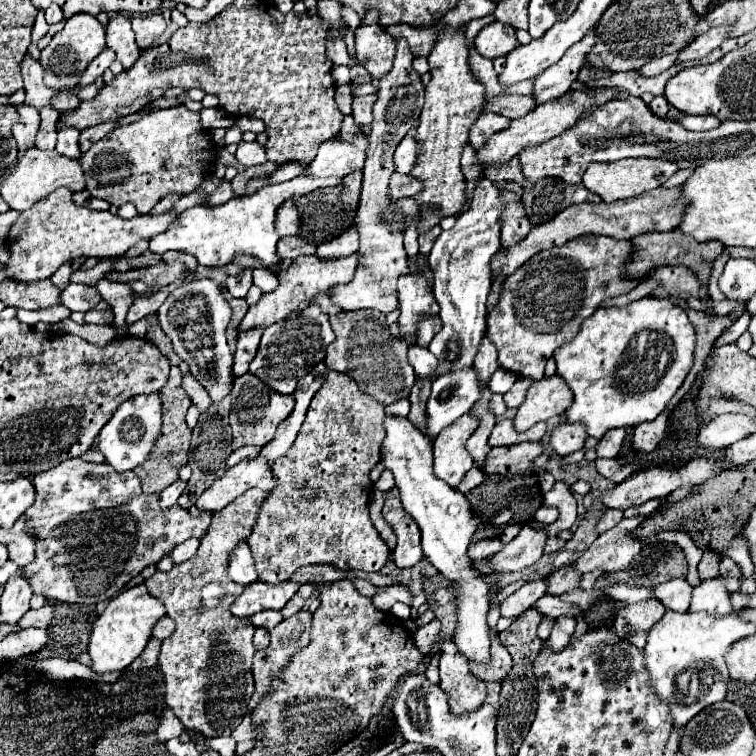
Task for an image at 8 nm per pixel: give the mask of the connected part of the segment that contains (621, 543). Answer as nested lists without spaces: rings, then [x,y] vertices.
[[[643,517],[623,519],[617,527],[601,533],[593,545],[573,561],[573,567],[579,573],[589,573],[593,569],[615,573],[627,569],[642,548],[642,544],[631,537],[631,529],[635,529],[641,521]]]

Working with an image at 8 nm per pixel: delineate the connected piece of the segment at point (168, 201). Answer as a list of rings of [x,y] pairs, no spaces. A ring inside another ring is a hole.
[[[171,193],[171,195],[165,195],[153,209],[151,209],[151,213],[161,213],[161,211],[167,211],[167,209],[171,209],[173,207],[173,203],[179,199],[181,195],[179,193]]]

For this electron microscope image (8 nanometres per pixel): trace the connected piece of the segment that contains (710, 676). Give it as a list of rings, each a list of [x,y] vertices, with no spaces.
[[[667,611],[661,621],[653,625],[645,645],[645,669],[649,673],[649,685],[655,689],[655,695],[671,705],[675,725],[685,725],[701,709],[725,699],[729,681],[729,673],[723,661],[725,649],[751,633],[753,625],[739,619],[737,613],[727,617],[713,617],[705,613]]]

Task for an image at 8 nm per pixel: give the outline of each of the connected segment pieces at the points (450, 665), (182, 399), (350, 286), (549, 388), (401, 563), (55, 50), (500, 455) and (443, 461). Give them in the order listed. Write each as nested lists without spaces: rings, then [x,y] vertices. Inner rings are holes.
[[[449,637],[439,641],[439,671],[441,681],[439,685],[453,695],[453,715],[463,715],[469,711],[479,709],[485,703],[487,687],[481,679],[477,679],[467,665],[467,657],[455,647]]]
[[[171,367],[169,383],[161,391],[161,405],[163,405],[163,427],[161,427],[161,435],[157,439],[157,447],[153,447],[153,455],[149,455],[149,459],[141,467],[135,467],[135,473],[143,481],[143,493],[147,493],[147,495],[155,495],[161,489],[165,489],[169,483],[177,481],[179,479],[179,469],[183,465],[187,465],[191,429],[187,427],[185,415],[187,415],[187,409],[191,405],[191,399],[181,387],[181,371],[179,371],[179,367]]]
[[[395,37],[397,43],[397,55],[393,61],[393,69],[385,79],[379,81],[377,101],[373,105],[373,123],[371,123],[371,147],[369,155],[363,167],[363,187],[361,187],[361,199],[359,209],[355,215],[355,225],[359,231],[359,263],[355,277],[347,285],[337,285],[329,289],[329,297],[335,305],[347,311],[357,309],[377,309],[381,313],[389,313],[397,309],[397,275],[405,271],[407,267],[407,255],[405,249],[401,249],[403,233],[393,233],[391,227],[383,221],[385,211],[391,205],[389,197],[389,177],[395,173],[393,165],[393,151],[397,143],[409,133],[415,119],[421,113],[423,99],[419,95],[419,73],[411,67],[413,55],[403,37]]]
[[[557,375],[551,379],[543,377],[541,381],[535,381],[529,387],[525,401],[517,409],[513,425],[519,433],[527,431],[539,421],[547,421],[549,417],[561,415],[571,401],[573,401],[573,393],[569,391],[567,383],[561,377]]]
[[[395,487],[387,493],[387,501],[383,505],[383,517],[393,527],[393,533],[397,537],[397,547],[393,551],[395,565],[397,567],[415,567],[423,559],[421,531],[413,523],[413,517],[407,515],[405,509],[401,509],[401,501],[399,501]]]
[[[75,13],[69,19],[65,19],[63,31],[55,33],[51,43],[41,51],[41,65],[45,67],[45,85],[47,87],[57,87],[67,91],[77,83],[81,77],[81,71],[95,59],[105,49],[105,29],[103,25],[93,17],[85,13]]]
[[[519,443],[511,447],[491,447],[483,461],[485,475],[517,475],[531,469],[531,461],[543,453],[541,443]]]
[[[463,415],[453,425],[445,427],[433,441],[435,475],[447,481],[453,489],[459,485],[463,475],[475,465],[465,449],[465,441],[477,429],[477,417]]]

